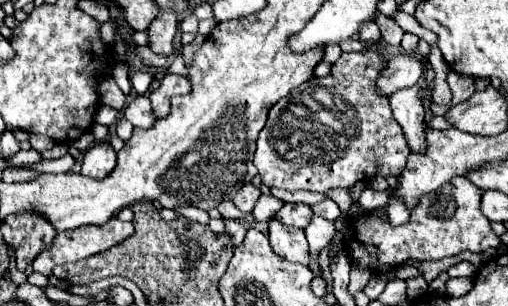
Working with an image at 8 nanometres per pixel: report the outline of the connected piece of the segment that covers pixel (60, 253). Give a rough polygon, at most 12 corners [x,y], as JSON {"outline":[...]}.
{"outline":[[112,217],[104,225],[68,229],[34,263],[52,275],[56,265],[92,257],[120,245],[132,223]]}

